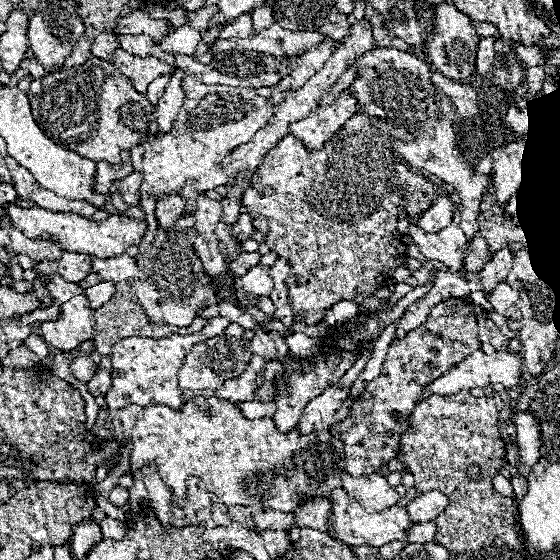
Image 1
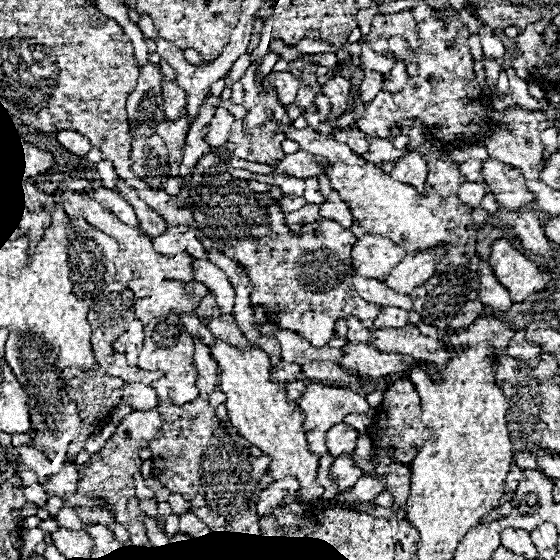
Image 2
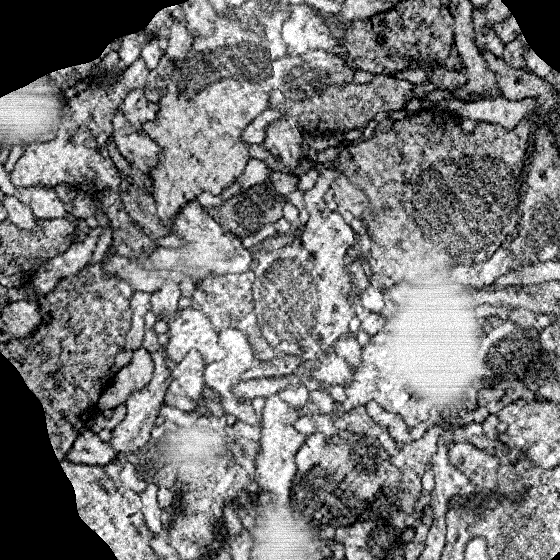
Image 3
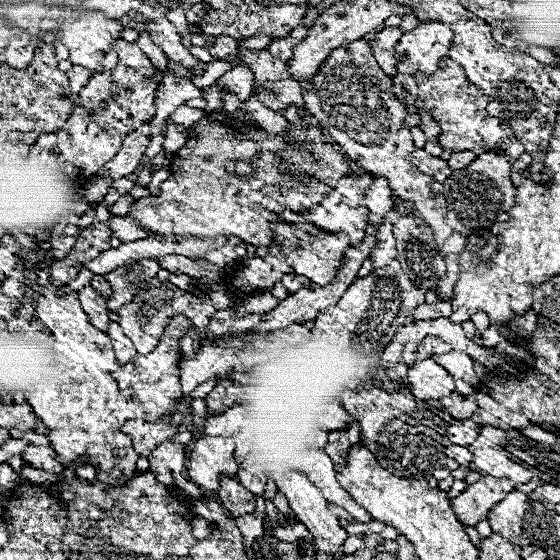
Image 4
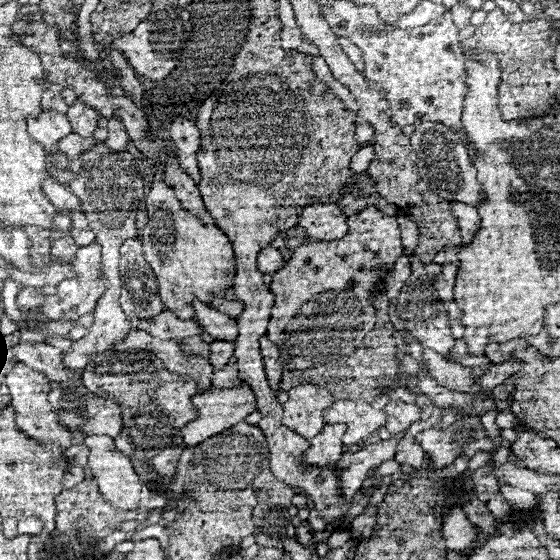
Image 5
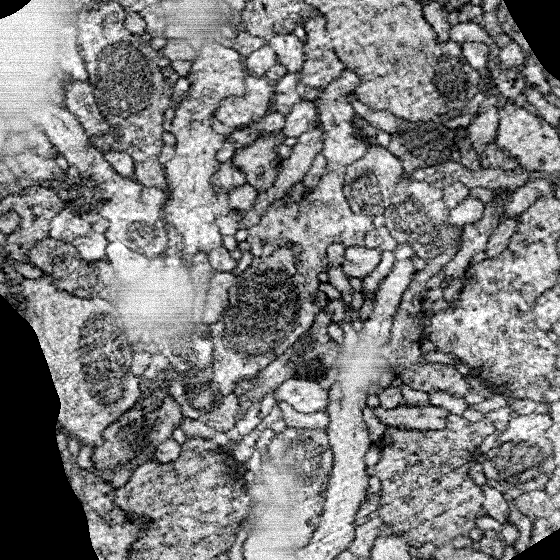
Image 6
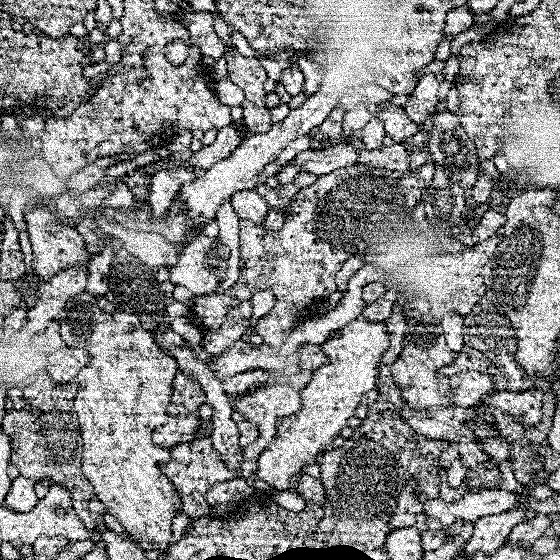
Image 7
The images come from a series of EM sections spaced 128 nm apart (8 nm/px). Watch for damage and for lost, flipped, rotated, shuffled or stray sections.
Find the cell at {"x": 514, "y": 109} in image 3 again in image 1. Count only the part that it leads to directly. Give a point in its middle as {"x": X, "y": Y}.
{"x": 438, "y": 215}

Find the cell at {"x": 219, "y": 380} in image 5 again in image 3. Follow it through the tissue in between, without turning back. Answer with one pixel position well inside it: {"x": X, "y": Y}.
{"x": 296, "y": 396}

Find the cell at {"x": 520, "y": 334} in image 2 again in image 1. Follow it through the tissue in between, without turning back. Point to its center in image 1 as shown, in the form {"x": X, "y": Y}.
{"x": 118, "y": 495}

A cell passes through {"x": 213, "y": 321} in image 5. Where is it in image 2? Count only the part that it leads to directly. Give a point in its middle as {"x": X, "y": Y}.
{"x": 360, "y": 357}

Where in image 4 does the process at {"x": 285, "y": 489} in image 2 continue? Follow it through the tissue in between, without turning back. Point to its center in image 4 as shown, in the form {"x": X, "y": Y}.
{"x": 235, "y": 498}

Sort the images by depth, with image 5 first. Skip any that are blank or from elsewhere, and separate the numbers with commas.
5, 3, 1, 4, 6, 7, 2

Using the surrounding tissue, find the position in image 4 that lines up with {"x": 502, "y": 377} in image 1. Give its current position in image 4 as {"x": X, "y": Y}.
{"x": 76, "y": 41}

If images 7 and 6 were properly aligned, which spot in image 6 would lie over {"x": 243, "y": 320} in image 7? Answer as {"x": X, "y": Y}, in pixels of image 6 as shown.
{"x": 310, "y": 160}

